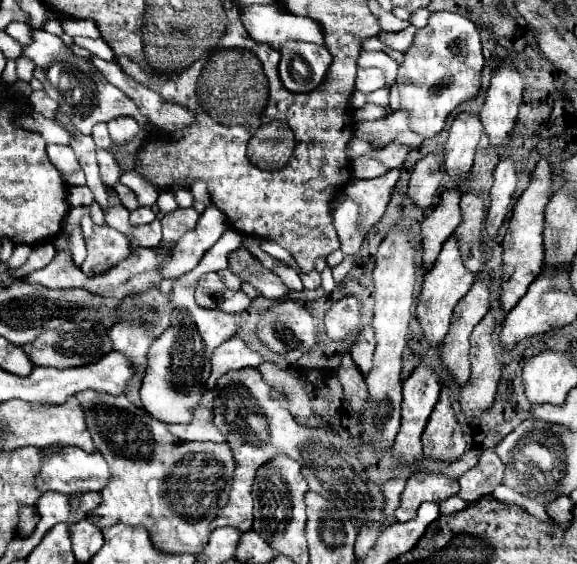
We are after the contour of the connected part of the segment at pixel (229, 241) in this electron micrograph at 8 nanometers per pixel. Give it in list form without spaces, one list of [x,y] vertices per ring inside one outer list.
[[[228,229],[218,239],[218,243],[204,253],[204,257],[196,269],[192,269],[190,273],[186,273],[174,281],[174,289],[170,293],[170,297],[172,297],[170,327],[152,343],[152,347],[148,351],[146,375],[142,379],[142,389],[140,389],[140,399],[144,403],[144,409],[154,419],[160,419],[164,423],[190,423],[192,421],[190,411],[206,391],[212,351],[218,345],[222,345],[226,339],[234,337],[234,333],[236,333],[236,317],[228,315],[224,311],[218,313],[216,309],[198,307],[196,299],[194,299],[194,287],[196,287],[196,281],[204,273],[226,269],[228,253],[234,251],[238,245],[242,245],[240,233],[236,233],[234,229]]]

